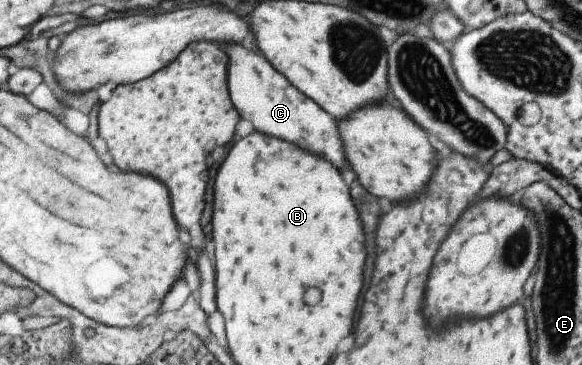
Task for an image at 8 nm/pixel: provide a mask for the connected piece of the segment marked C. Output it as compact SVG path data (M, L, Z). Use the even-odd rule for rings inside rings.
M228 41L226 46L222 46L222 50L228 56L226 68L228 94L240 118L248 120L252 128L262 134L298 144L308 152L324 156L326 160L330 160L330 164L338 168L340 164L346 166L340 140L336 136L334 120L324 110L320 110L310 98L302 96L294 86L290 86L290 82L282 74L272 70L270 64L250 44L238 43L234 46L232 41Z

